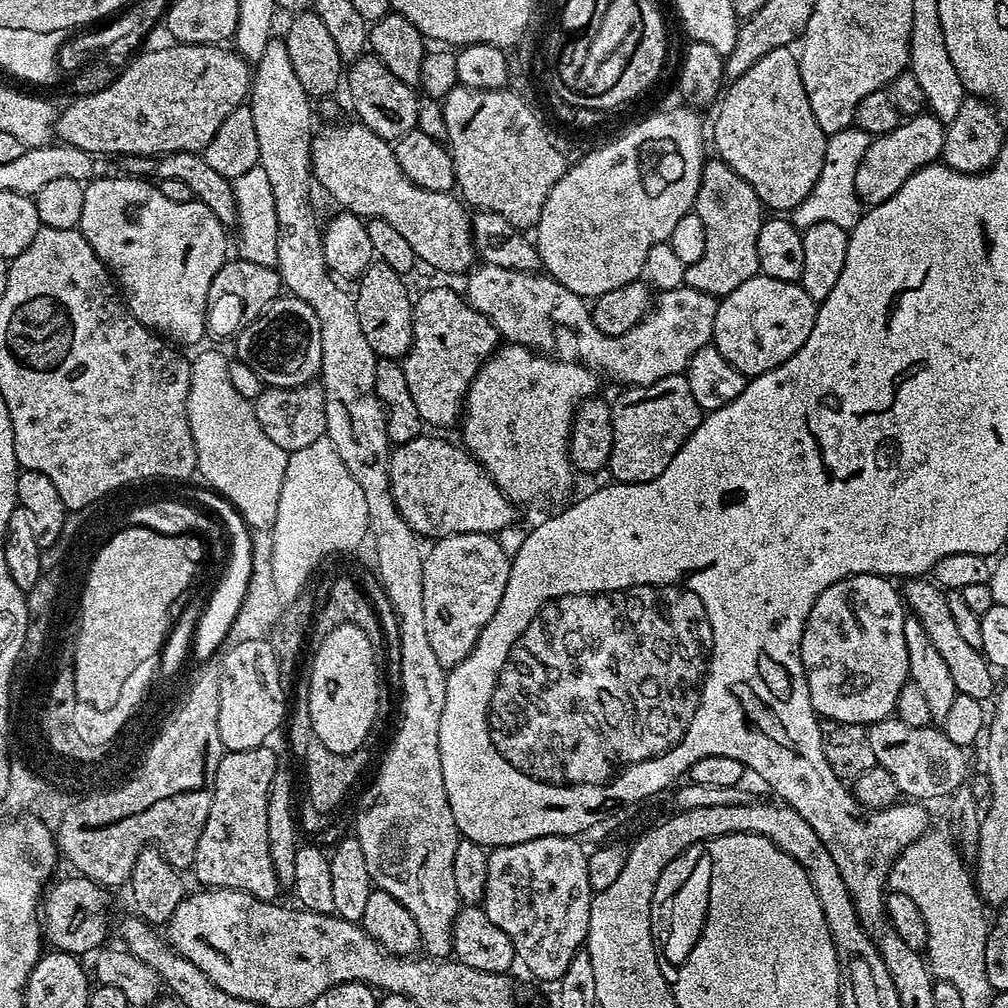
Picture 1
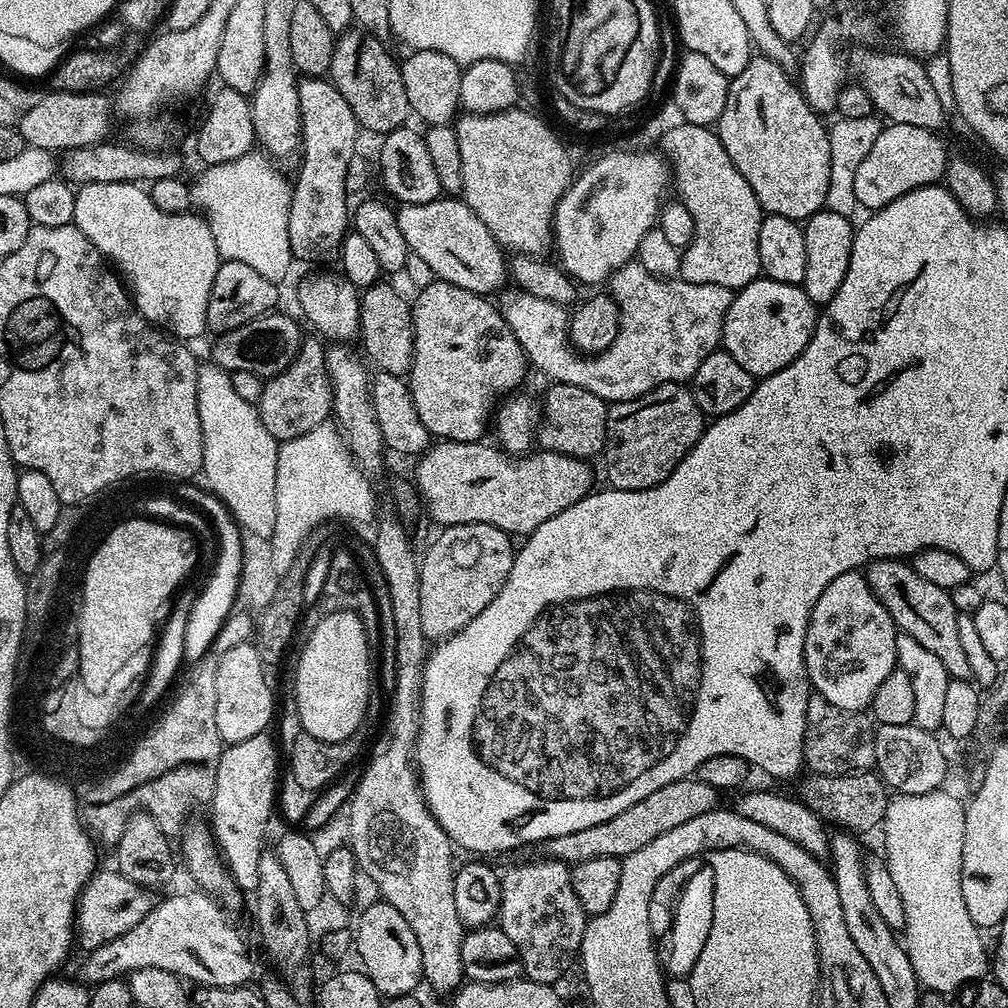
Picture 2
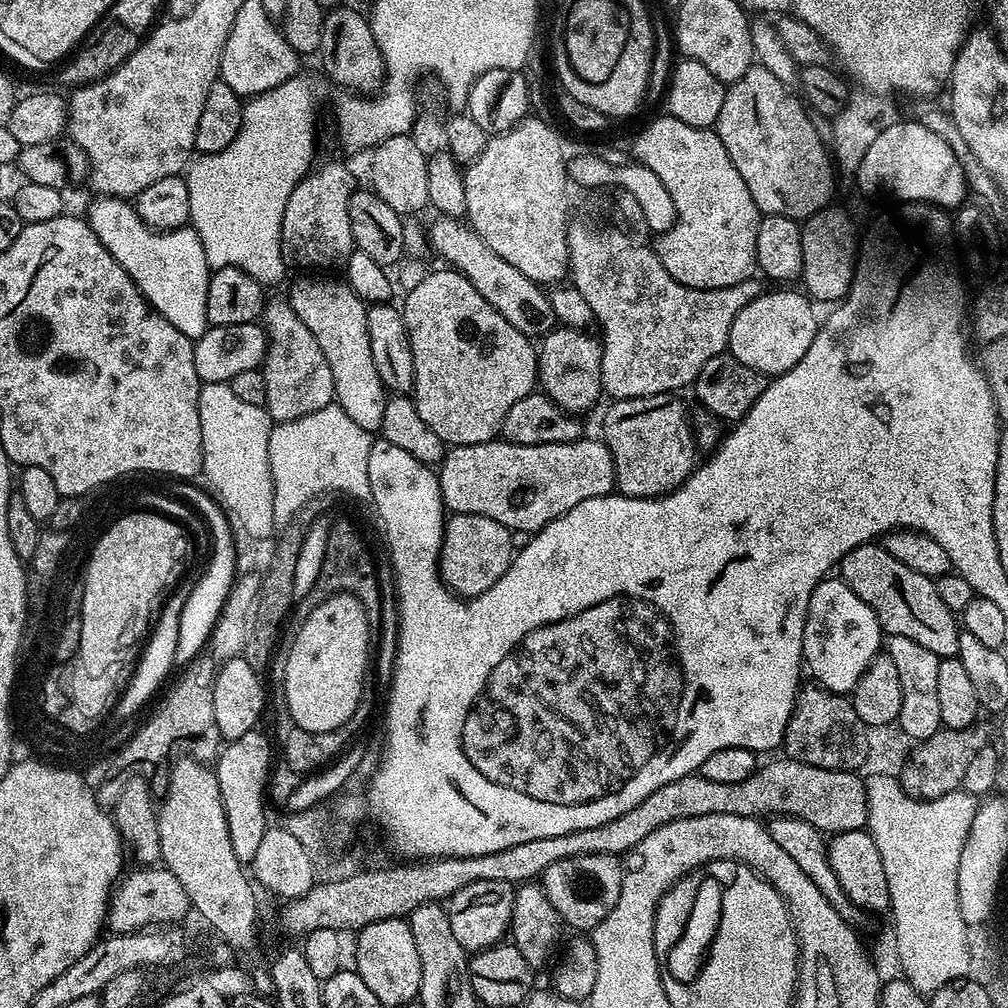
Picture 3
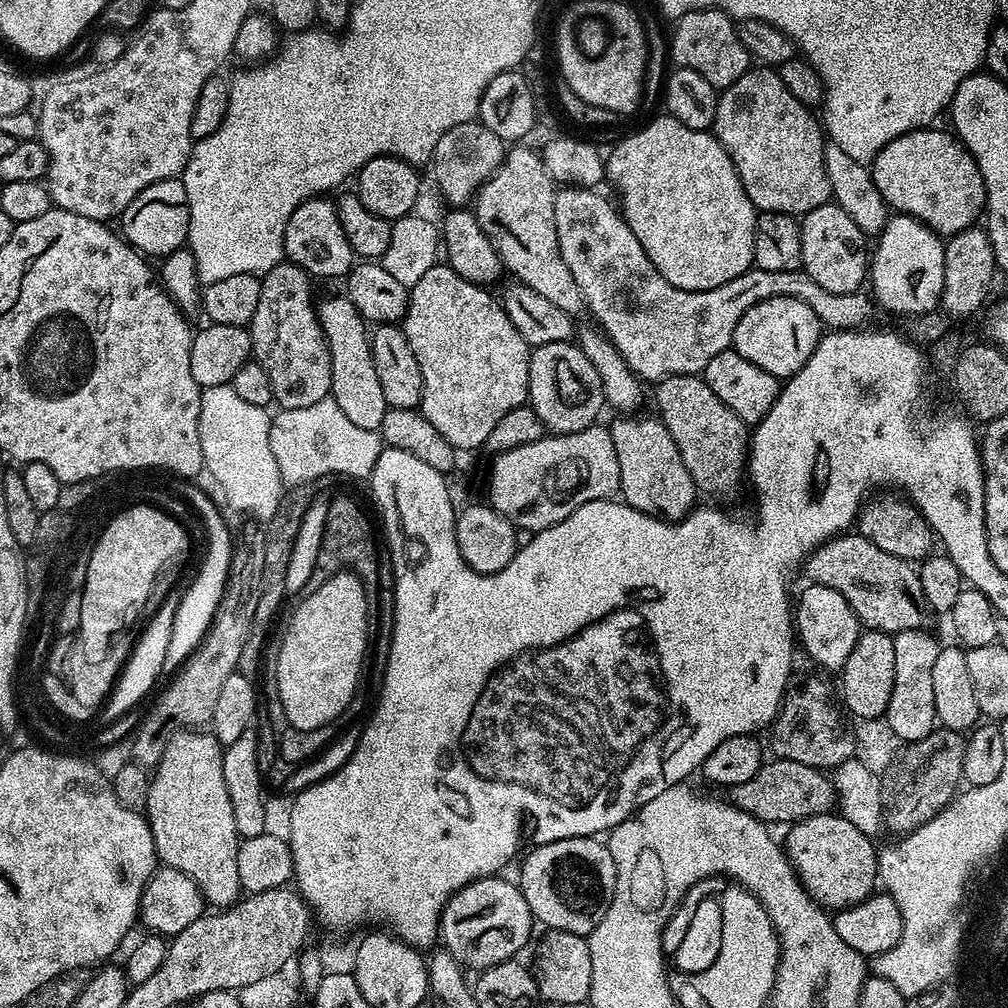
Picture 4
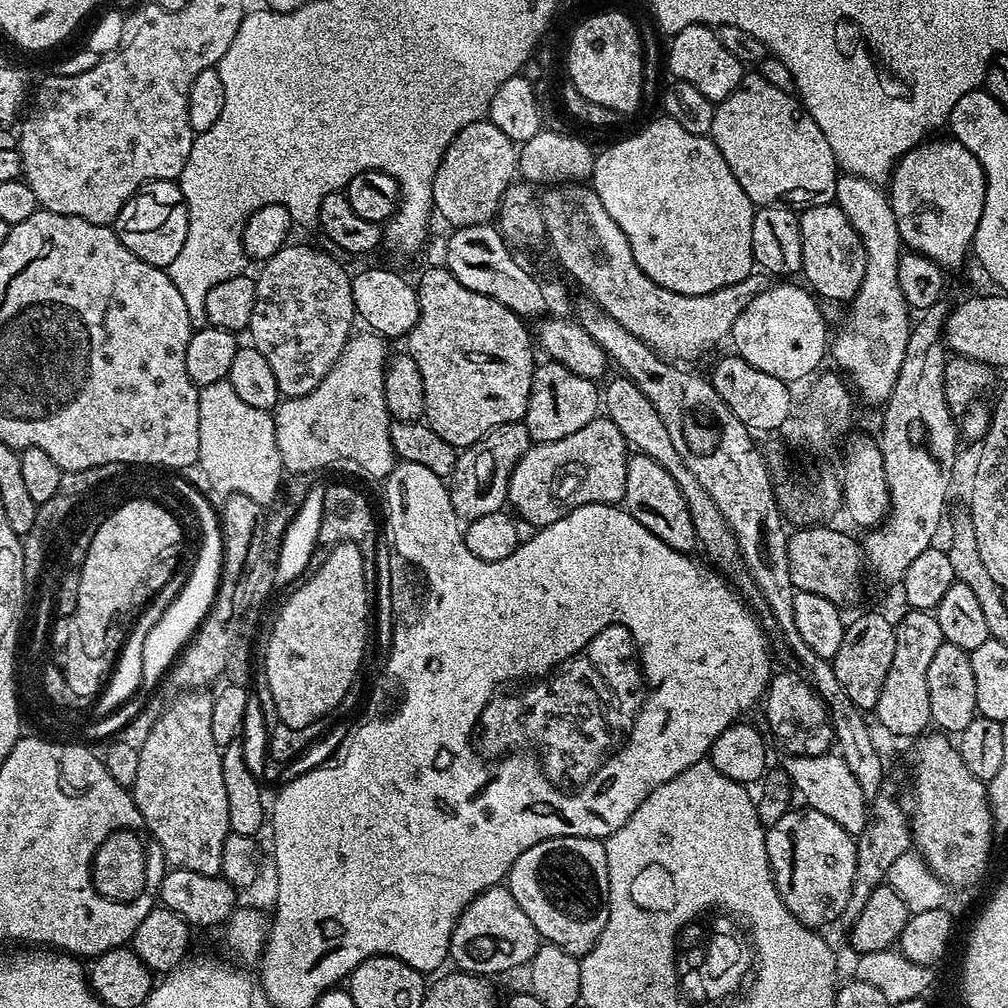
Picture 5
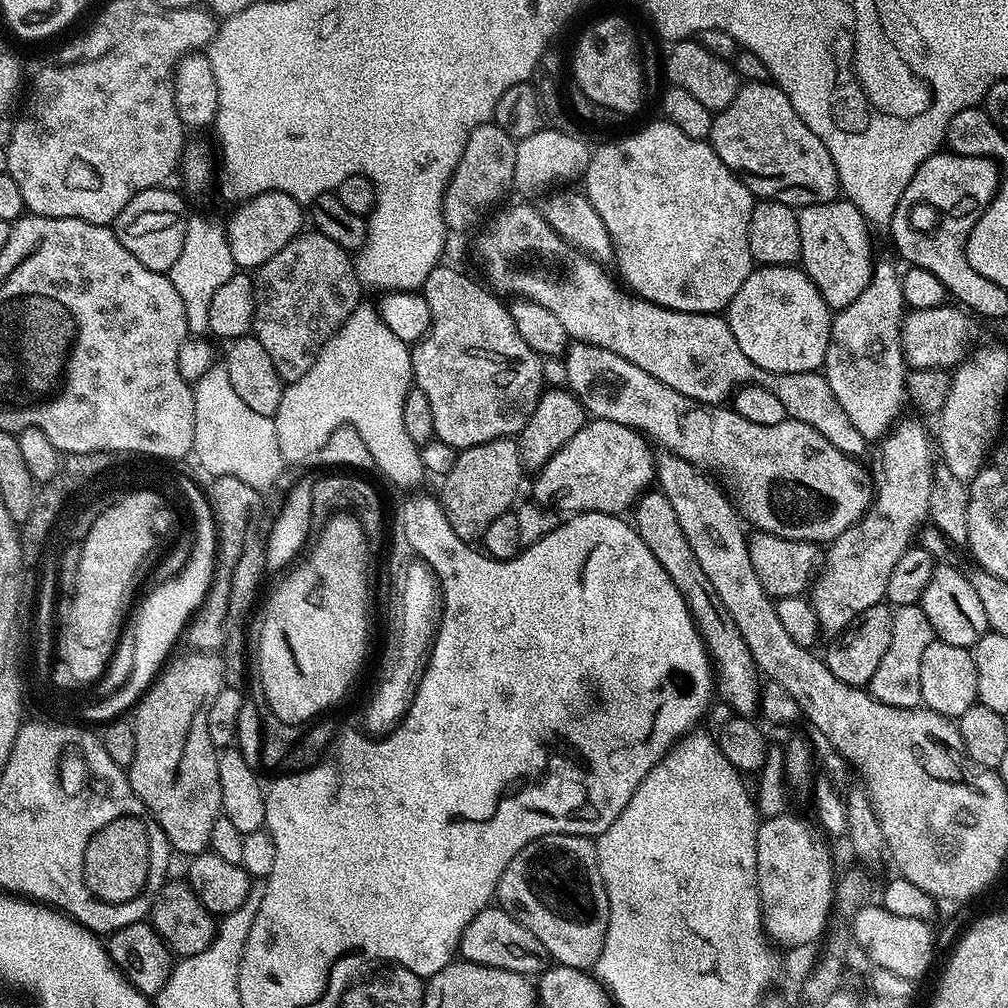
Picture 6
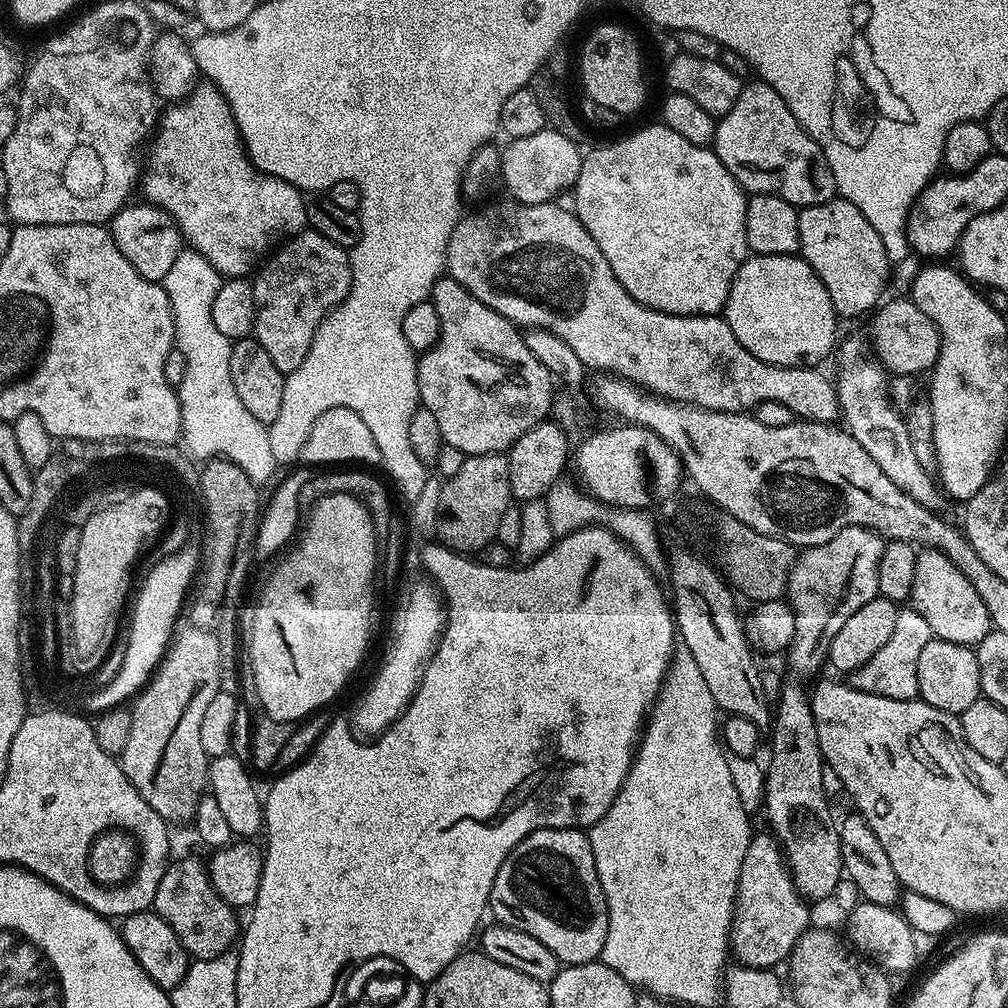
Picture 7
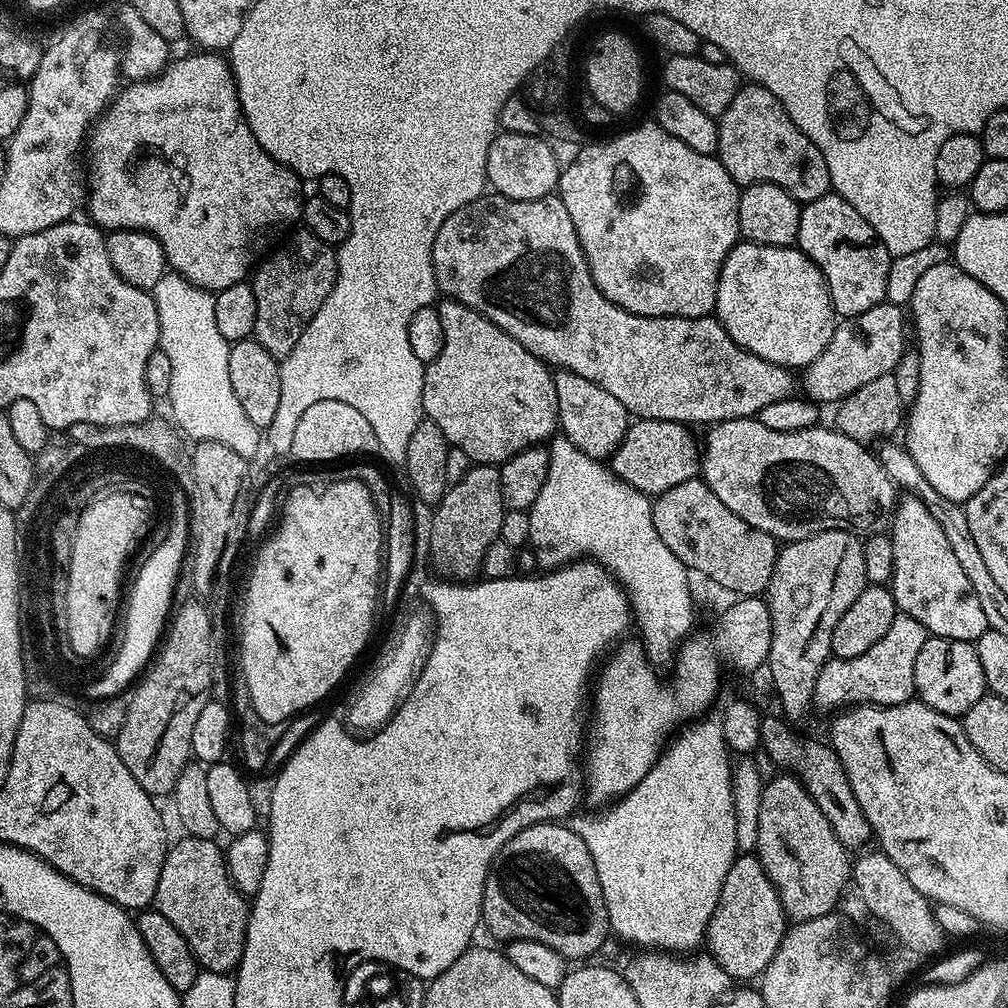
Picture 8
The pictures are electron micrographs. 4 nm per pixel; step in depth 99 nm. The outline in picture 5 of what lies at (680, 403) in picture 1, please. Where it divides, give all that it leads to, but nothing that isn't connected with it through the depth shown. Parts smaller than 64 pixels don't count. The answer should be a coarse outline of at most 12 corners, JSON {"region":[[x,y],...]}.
{"region":[[629,455],[622,507],[689,554],[696,531],[678,482]]}

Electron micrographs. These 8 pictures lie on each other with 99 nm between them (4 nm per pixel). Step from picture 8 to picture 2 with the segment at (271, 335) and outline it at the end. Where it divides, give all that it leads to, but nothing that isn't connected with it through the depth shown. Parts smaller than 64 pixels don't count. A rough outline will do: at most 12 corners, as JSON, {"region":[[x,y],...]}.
{"region":[[305,339],[265,379],[258,411],[277,442],[332,416],[325,345]]}

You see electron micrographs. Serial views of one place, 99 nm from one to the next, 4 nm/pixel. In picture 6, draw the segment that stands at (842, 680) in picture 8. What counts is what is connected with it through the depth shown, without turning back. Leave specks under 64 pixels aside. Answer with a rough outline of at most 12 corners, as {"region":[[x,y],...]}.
{"region":[[919,604],[892,613],[890,647],[867,691],[921,707],[922,654],[934,638]]}

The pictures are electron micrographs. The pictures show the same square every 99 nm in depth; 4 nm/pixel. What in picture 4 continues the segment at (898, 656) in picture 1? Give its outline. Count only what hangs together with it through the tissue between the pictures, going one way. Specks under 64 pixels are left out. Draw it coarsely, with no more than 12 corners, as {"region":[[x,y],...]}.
{"region":[[830,586],[794,604],[798,644],[820,668],[844,667],[862,625]]}

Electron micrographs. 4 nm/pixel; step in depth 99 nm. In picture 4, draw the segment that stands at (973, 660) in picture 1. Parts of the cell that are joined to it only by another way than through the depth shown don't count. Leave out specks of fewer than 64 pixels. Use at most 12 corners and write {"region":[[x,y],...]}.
{"region":[[862,535],[802,565],[865,629],[929,627],[919,571]]}

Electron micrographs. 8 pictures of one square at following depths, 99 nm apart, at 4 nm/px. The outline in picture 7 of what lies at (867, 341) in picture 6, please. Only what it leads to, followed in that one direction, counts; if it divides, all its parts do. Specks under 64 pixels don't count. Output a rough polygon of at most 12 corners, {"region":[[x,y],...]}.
{"region":[[839,341],[843,427],[898,490],[946,513],[869,343]]}

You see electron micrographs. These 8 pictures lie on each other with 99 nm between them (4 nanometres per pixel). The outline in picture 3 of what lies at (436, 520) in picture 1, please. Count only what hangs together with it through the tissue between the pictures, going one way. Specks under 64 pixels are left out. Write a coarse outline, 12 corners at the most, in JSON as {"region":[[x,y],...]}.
{"region":[[600,438],[457,444],[449,513],[533,534],[616,486]]}

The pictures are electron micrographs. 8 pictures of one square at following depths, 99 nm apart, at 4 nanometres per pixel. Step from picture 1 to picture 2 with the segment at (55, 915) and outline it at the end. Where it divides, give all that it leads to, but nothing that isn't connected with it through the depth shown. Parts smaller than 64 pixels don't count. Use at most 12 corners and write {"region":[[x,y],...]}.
{"region":[[97,870],[76,902],[84,950],[134,930],[158,902],[118,870]]}

